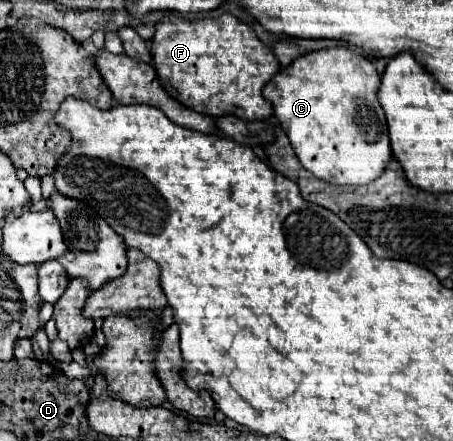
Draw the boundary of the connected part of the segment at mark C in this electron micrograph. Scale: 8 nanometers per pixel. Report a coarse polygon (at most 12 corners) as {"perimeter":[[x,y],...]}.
{"perimeter":[[348,47],[264,85],[300,163],[366,185],[392,159],[380,75]]}

